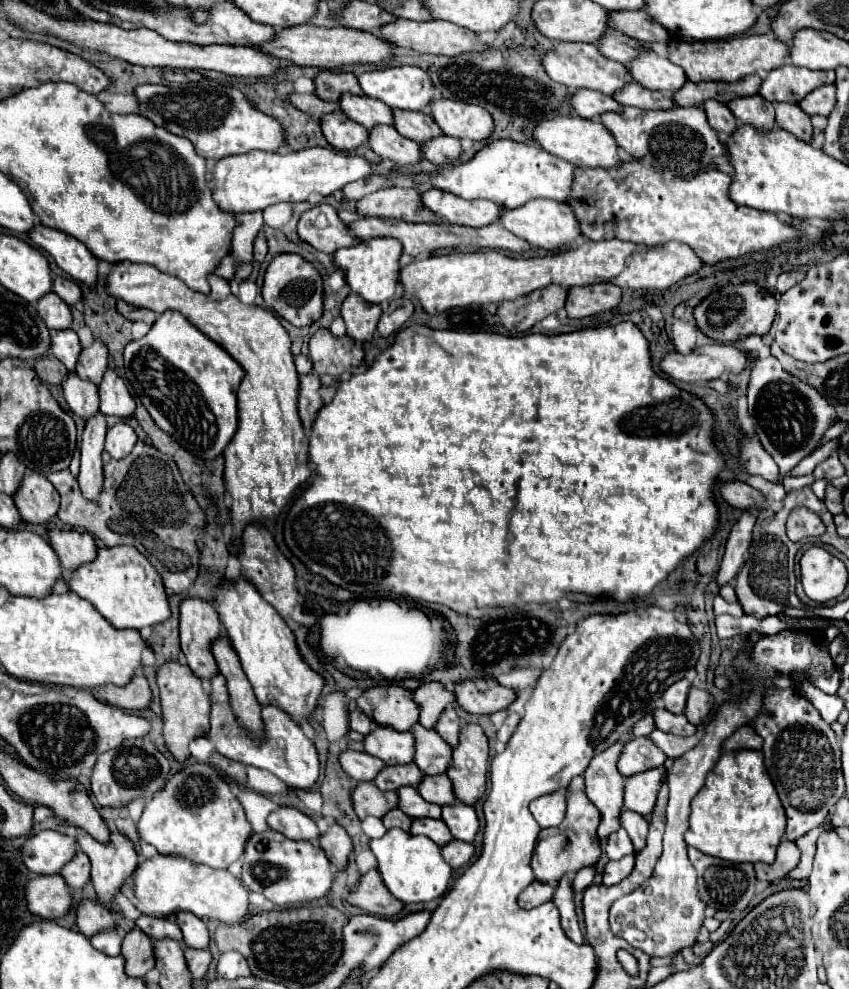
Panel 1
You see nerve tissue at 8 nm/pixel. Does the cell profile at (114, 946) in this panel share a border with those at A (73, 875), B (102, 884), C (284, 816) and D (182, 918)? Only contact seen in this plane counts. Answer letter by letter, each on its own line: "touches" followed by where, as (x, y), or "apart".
A: apart
B: apart
C: apart
D: apart

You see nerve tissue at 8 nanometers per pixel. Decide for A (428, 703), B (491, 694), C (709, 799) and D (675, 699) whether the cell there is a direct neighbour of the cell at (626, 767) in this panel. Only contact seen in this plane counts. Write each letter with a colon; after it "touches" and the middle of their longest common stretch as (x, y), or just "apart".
A: apart
B: apart
C: apart
D: apart

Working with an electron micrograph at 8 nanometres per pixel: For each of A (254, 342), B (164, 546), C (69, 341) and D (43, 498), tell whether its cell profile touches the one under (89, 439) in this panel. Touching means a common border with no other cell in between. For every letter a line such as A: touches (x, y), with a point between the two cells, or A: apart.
A: apart
B: touches (101, 481)
C: apart
D: apart

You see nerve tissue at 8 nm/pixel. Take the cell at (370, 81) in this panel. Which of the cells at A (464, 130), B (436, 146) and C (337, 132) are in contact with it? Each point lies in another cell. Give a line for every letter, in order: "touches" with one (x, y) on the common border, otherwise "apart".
A: touches (429, 103)
B: apart
C: apart

